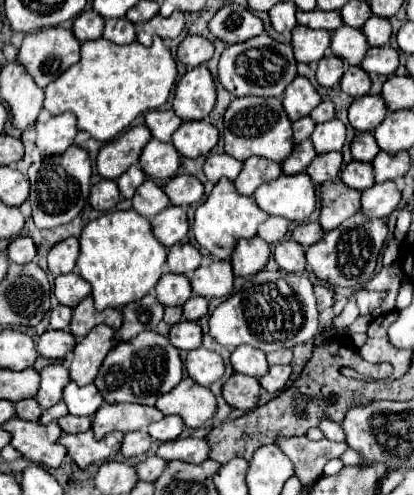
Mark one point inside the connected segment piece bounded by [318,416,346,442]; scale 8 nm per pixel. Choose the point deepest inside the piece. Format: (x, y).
(332, 431)

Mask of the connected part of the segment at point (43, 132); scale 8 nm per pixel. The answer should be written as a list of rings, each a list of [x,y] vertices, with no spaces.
[[[66,112],[52,116],[50,120],[36,124],[36,146],[40,148],[42,156],[62,154],[70,144],[74,144],[76,132],[78,128],[74,114]]]

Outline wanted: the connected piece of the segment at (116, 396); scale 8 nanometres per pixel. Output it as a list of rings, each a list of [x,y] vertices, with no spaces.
[[[146,330],[132,338],[130,342],[116,344],[110,354],[104,358],[98,376],[94,378],[94,386],[102,394],[104,402],[138,402],[146,406],[154,406],[156,400],[172,390],[182,380],[182,360],[178,350],[170,344],[168,338],[160,336],[154,330]]]

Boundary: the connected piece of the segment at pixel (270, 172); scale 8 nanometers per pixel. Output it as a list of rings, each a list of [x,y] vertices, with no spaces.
[[[250,156],[244,162],[244,168],[238,174],[238,178],[234,180],[234,184],[236,184],[238,194],[252,196],[254,190],[262,182],[270,182],[270,180],[274,180],[278,176],[282,176],[282,170],[280,170],[280,164],[278,162],[272,162],[272,160],[260,158],[260,156]]]

